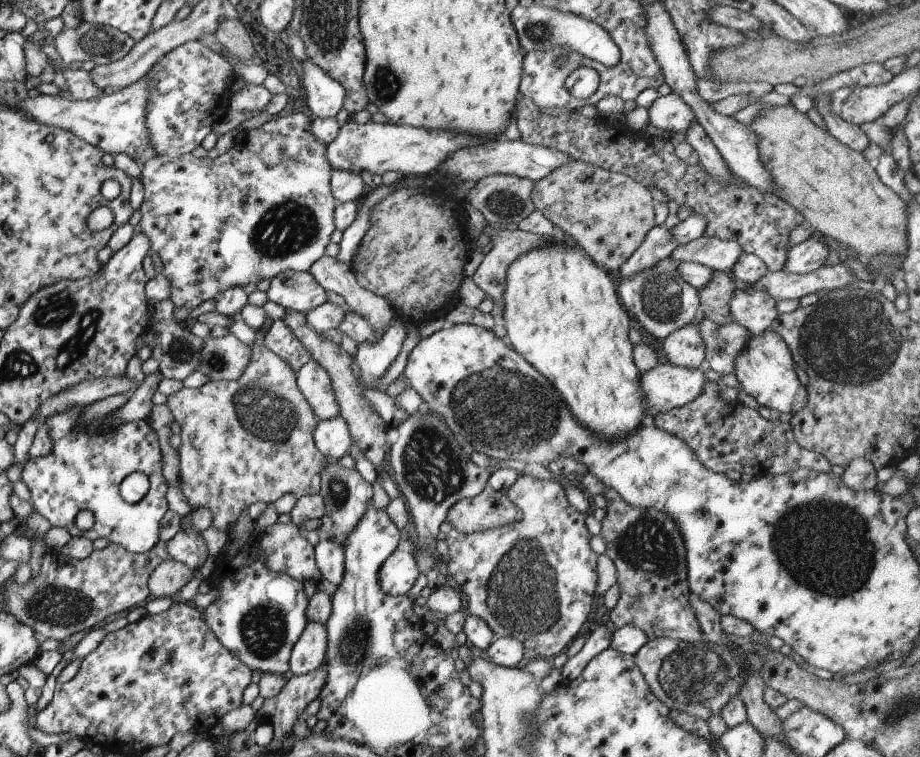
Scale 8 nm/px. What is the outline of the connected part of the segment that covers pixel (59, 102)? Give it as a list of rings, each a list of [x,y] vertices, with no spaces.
[[[142,76],[137,82],[118,89],[112,94],[90,98],[89,100],[74,101],[57,95],[41,95],[34,98],[25,98],[13,105],[23,116],[39,122],[71,132],[73,136],[81,138],[100,148],[105,154],[125,154],[136,162],[143,162],[154,157],[149,132],[145,128],[145,112],[147,112],[147,96],[149,96],[149,78]]]

